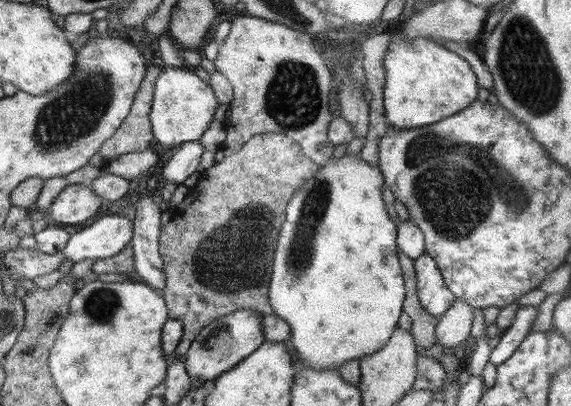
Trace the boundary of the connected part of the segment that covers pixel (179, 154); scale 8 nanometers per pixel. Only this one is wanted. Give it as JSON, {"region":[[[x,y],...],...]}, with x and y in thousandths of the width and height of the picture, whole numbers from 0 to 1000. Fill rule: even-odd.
{"region":[[[331,345],[315,355],[313,369],[285,409],[282,438],[289,451],[319,453],[345,421],[356,367],[349,345]]]}

